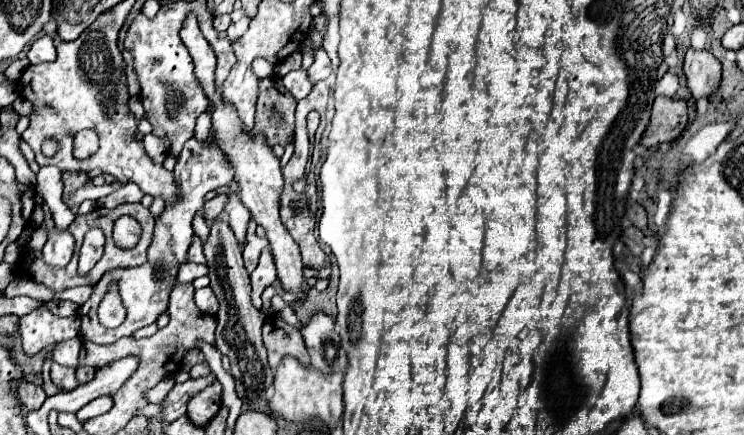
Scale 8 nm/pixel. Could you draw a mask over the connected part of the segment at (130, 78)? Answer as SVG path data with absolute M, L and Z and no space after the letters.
M124 50L122 52L124 62L125 62L125 76L127 79L127 87L130 96L139 96L140 94L140 84L137 80L137 76L134 73L134 67L133 67L133 57L131 56L131 53L127 50Z

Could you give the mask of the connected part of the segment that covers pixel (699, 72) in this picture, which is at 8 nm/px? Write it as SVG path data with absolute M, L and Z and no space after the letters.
M687 50L683 72L695 100L717 94L721 84L721 62L711 52Z

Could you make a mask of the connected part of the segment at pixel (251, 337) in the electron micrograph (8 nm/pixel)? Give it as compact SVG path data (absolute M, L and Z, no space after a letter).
M223 218L215 220L211 226L209 240L205 242L205 256L207 256L211 288L221 304L219 312L217 312L215 346L221 354L229 356L231 374L237 382L235 392L249 406L251 402L257 402L267 394L275 374L267 362L267 350L261 340L261 326L265 322L265 316L251 302L251 284L249 284L249 274L243 266L241 248L237 244L233 230L229 228L229 224Z

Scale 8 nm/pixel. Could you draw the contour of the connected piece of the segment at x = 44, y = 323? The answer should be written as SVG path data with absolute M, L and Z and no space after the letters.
M35 308L19 320L19 334L25 354L33 356L47 346L75 338L79 334L79 316L61 318L47 308Z

